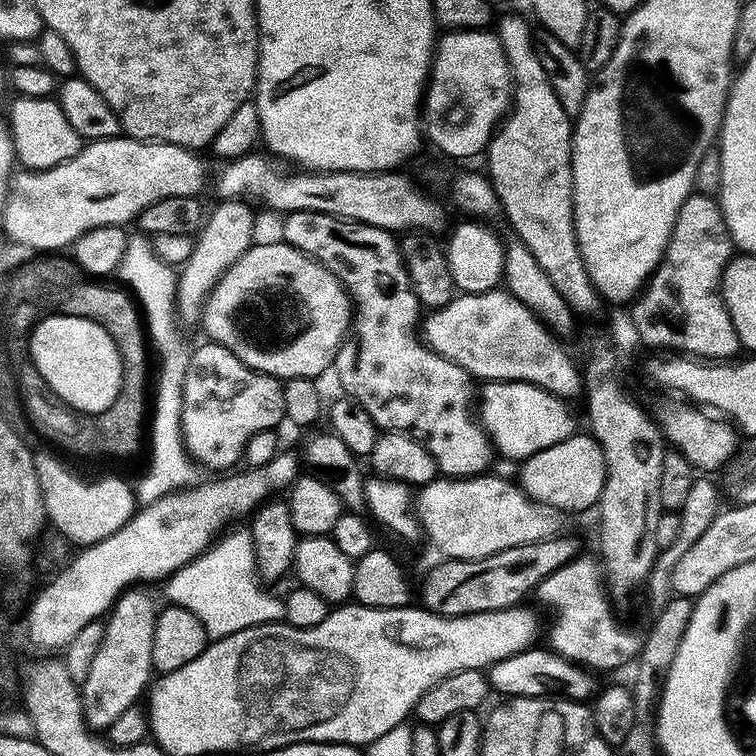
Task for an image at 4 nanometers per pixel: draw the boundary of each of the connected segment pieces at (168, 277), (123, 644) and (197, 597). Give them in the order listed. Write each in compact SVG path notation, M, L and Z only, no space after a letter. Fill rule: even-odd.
M135 233L128 239L127 254L123 260L123 266L120 271L121 278L123 277L126 285L141 304L146 317L146 326L149 337L153 345L158 348L160 356L160 382L158 384L158 398L154 400L154 430L150 432L150 440L152 436L152 444L154 450L152 458L154 460L150 470L150 476L143 480L140 488L138 487L138 498L141 503L149 503L160 500L166 492L174 492L174 484L176 484L176 470L178 470L178 462L187 454L187 449L184 447L183 438L183 419L184 419L184 388L185 380L188 377L189 362L191 360L191 347L187 347L179 330L178 325L178 309L176 306L177 286L179 284L179 275L173 265L165 263L160 256L157 255L153 241L143 233Z
M136 586L116 601L106 624L104 641L90 666L89 677L82 685L84 721L97 734L107 733L108 728L122 718L122 714L137 707L146 689L153 683L152 643L158 607L155 598L148 592L151 591Z
M244 528L222 540L194 563L176 572L166 584L169 601L195 614L214 642L258 625L281 623L286 616L285 601L263 588L251 529Z

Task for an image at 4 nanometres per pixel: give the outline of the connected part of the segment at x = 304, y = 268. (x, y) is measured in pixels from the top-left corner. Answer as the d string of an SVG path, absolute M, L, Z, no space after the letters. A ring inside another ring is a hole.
M277 242L257 243L223 276L204 306L202 328L208 331L207 339L211 343L230 350L230 354L237 356L255 372L287 382L294 378L316 380L323 372L331 373L340 347L349 339L353 324L352 297L340 280L305 252L299 252L290 244Z

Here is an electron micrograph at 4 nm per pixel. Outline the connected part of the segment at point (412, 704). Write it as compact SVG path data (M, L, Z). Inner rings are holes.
M340 606L321 625L308 629L308 644L324 646L328 650L350 656L362 670L360 692L354 696L350 712L336 722L324 726L324 734L318 736L318 744L349 744L351 748L363 749L378 742L382 734L390 734L399 724L405 723L415 713L422 698L438 682L466 670L487 671L498 663L530 650L537 642L538 620L526 606L507 608L490 614L466 616L442 616L420 606L378 610L359 606Z

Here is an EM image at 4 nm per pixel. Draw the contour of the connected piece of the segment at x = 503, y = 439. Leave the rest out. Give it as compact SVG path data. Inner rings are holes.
M492 382L478 400L478 419L492 441L495 451L508 460L527 462L539 452L566 442L577 431L572 412L559 396L533 384Z

